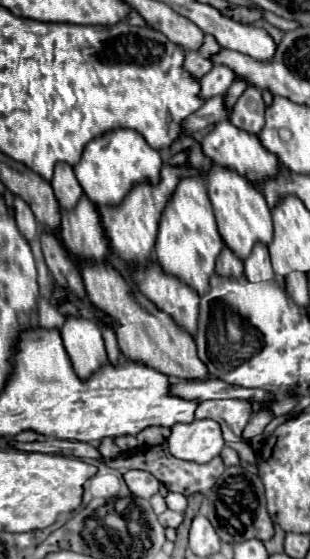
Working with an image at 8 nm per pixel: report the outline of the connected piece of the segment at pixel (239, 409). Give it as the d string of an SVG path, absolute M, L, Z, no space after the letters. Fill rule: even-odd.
M211 399L211 401L201 401L195 417L197 419L213 419L221 425L223 439L227 443L231 441L241 441L241 433L245 425L249 423L253 415L253 407L249 401L241 399Z

